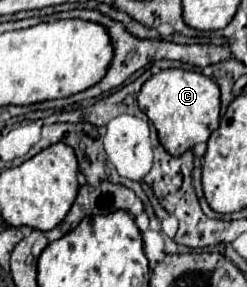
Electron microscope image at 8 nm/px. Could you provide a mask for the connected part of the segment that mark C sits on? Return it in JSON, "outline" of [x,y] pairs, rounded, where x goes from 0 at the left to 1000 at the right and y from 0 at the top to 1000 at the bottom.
{"outline":[[[668,240],[611,275],[595,275],[563,317],[563,380],[628,436],[636,470],[668,526],[700,547],[781,519],[798,498],[830,498],[846,470],[887,443],[887,296],[789,247],[749,240]]]}

